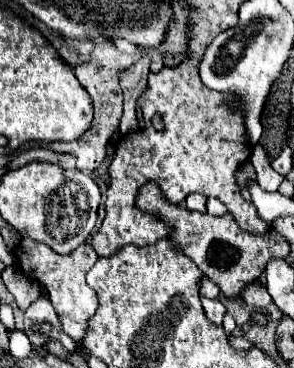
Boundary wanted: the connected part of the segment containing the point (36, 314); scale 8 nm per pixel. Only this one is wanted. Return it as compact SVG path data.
M46 294L32 302L24 312L24 332L32 346L44 346L50 340L58 340L68 352L76 352L76 342L62 330L62 322Z

